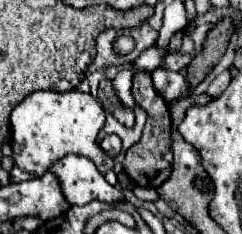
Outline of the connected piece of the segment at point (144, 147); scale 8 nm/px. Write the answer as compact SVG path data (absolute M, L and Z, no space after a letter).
M137 73L135 75L135 79L133 79L133 97L135 97L137 105L141 109L145 109L147 123L145 123L141 139L127 149L125 159L123 159L123 167L125 167L125 171L129 173L129 177L137 185L141 185L141 187L155 187L157 189L171 175L171 163L167 163L163 159L163 155L171 147L171 135L169 135L169 131L171 131L171 117L169 117L169 107L167 107L165 99L155 91L155 87L151 83L151 73Z

